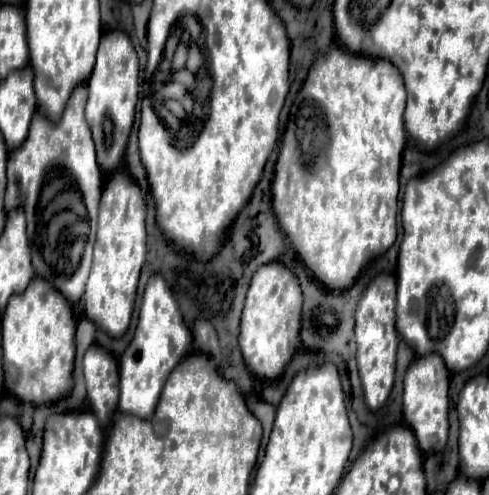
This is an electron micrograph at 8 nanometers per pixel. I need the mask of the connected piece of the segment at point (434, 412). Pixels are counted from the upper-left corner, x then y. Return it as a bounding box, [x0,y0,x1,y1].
[403,356,449,454]

